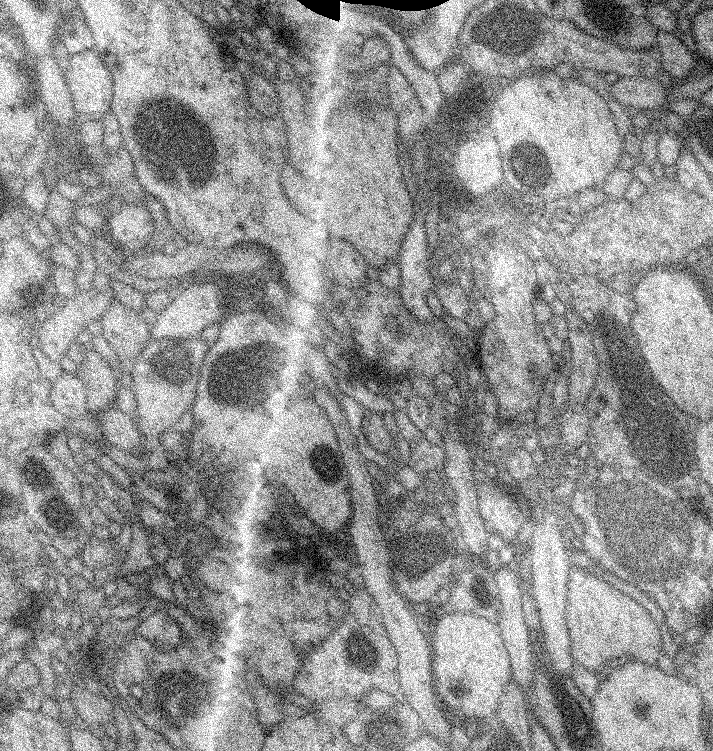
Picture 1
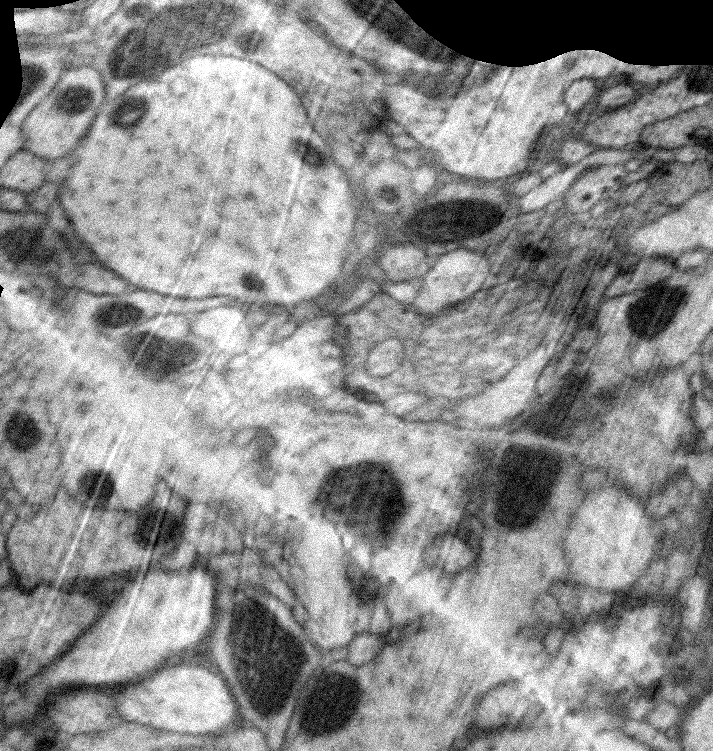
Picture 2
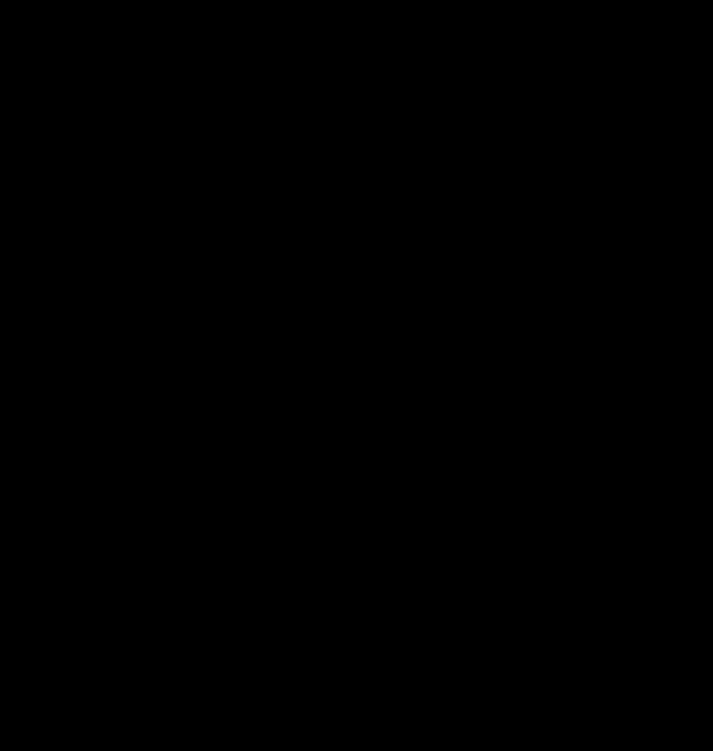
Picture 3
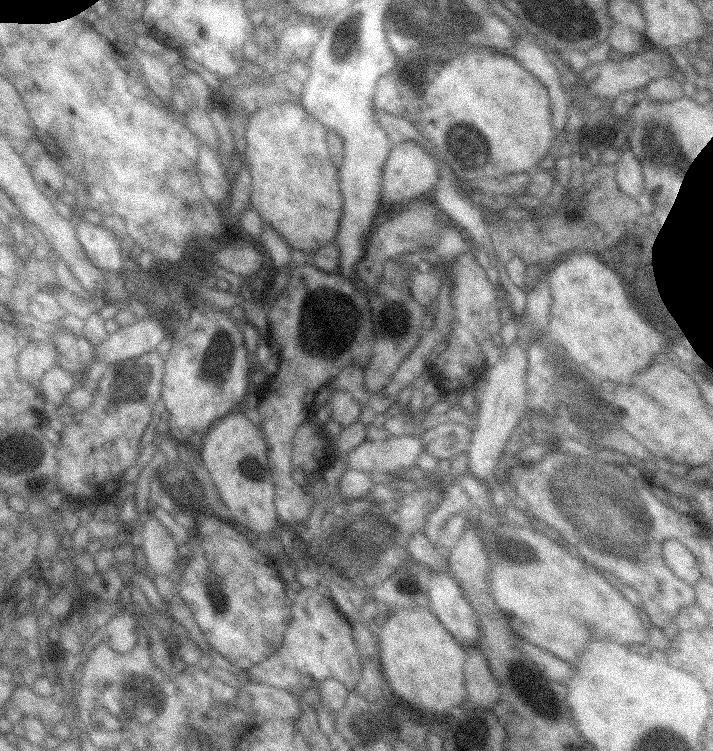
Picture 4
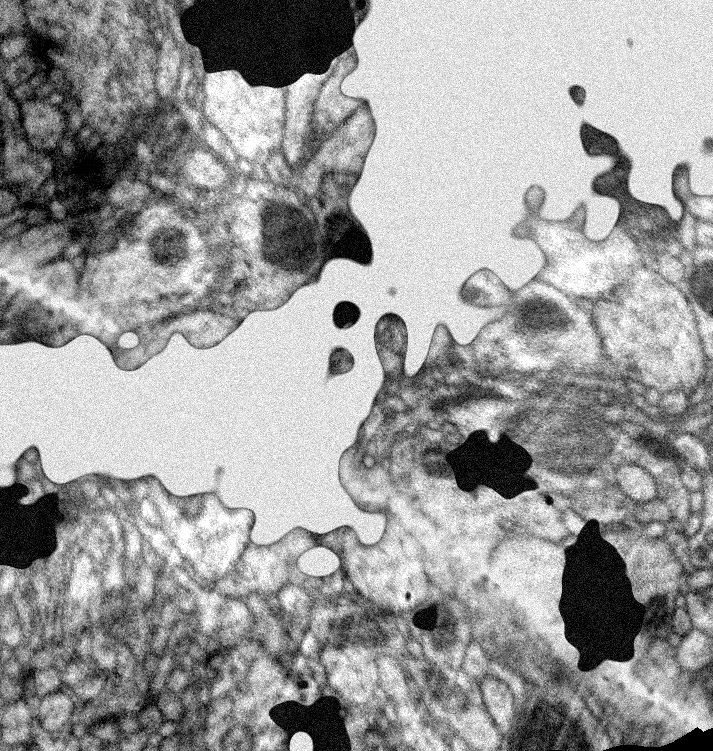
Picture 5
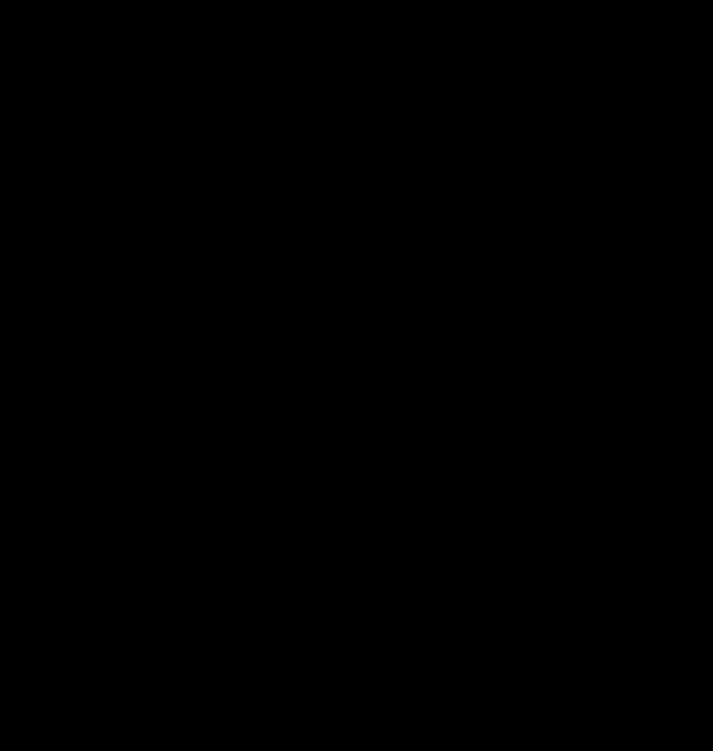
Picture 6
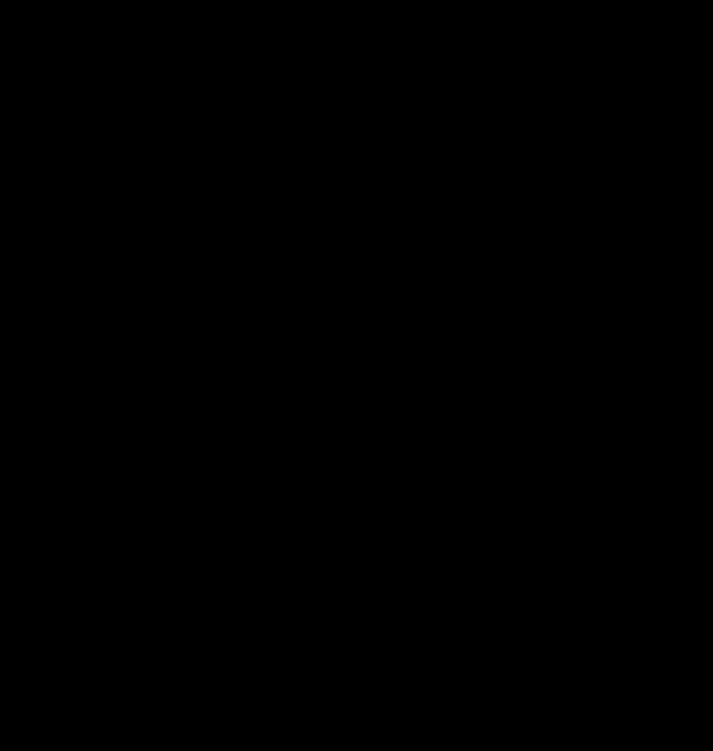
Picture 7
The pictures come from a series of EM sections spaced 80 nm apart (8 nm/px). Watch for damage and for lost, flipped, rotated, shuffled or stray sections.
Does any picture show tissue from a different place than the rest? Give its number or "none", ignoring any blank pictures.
2

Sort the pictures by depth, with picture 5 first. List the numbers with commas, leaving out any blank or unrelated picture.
5, 4, 1

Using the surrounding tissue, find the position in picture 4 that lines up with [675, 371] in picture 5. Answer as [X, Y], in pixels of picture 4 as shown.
[680, 438]

